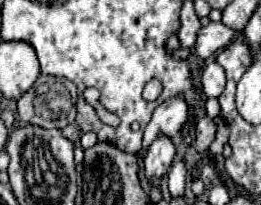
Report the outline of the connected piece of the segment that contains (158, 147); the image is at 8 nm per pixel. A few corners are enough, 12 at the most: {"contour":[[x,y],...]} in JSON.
{"contour":[[159,136],[145,164],[145,180],[157,184],[171,168],[175,146]]}

